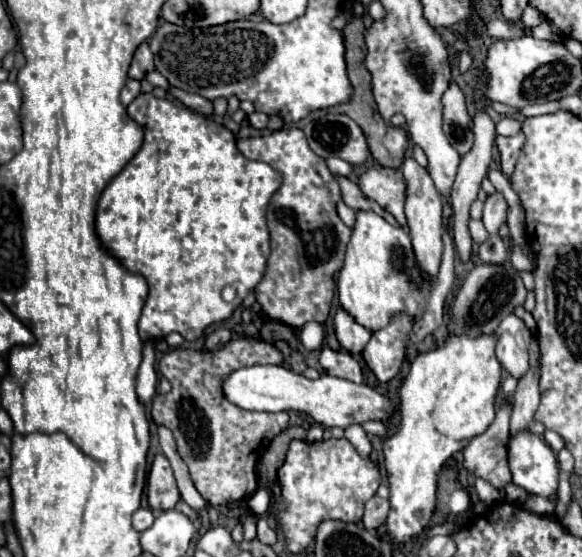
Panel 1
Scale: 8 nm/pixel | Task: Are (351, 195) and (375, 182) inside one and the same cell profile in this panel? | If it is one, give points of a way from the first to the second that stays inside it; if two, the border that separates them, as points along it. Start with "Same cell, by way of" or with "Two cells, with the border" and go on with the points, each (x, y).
Two cells, with the border (357, 181), (362, 193), (368, 199), (372, 199), (372, 201), (381, 205), (388, 213), (394, 216), (397, 226)

